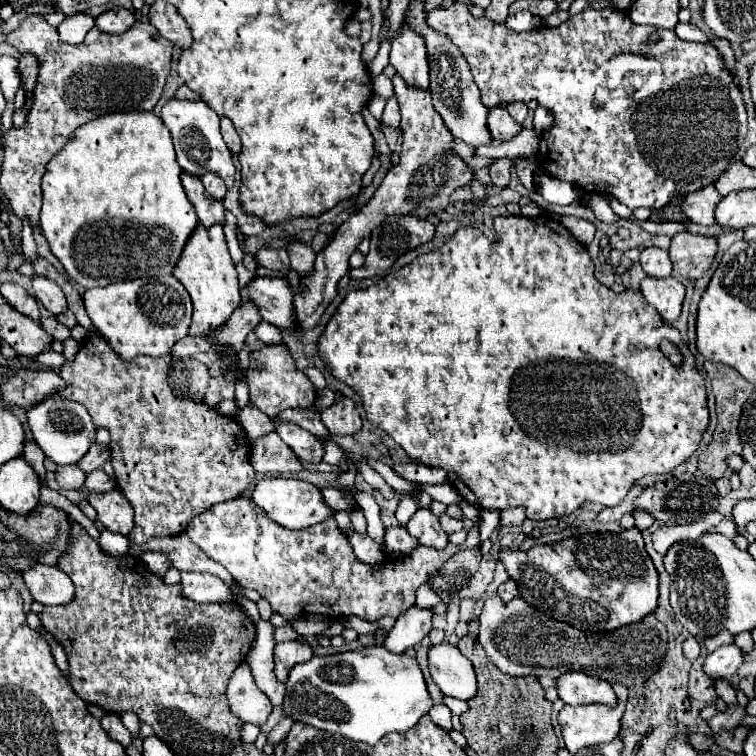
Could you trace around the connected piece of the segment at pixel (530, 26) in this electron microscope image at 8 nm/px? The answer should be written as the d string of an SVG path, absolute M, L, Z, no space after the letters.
M520 10L516 14L510 14L506 18L506 26L514 32L528 32L528 30L534 30L534 28L540 28L542 26L542 20L534 14L530 14L528 10Z

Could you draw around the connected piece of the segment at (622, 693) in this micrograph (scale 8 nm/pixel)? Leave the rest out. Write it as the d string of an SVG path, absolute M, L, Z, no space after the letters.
M613 684L618 696L616 708L604 704L586 704L586 706L564 706L558 714L562 726L562 738L570 754L576 754L584 746L606 744L620 732L620 718L626 708L628 690L624 684Z

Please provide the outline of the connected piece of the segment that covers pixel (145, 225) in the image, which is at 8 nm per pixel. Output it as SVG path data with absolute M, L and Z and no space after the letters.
M154 112L108 114L80 126L66 146L52 156L42 178L42 232L68 276L82 288L94 288L172 274L188 238L200 224L184 194L180 174L170 130Z

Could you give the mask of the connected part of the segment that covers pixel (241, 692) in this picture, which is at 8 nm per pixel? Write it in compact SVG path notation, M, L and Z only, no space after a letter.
M246 662L236 668L228 682L228 702L230 710L238 718L258 726L262 726L272 712L270 698L256 686L250 666Z

